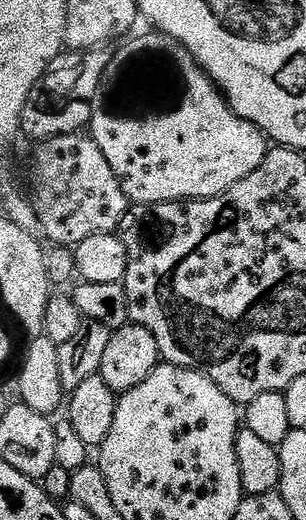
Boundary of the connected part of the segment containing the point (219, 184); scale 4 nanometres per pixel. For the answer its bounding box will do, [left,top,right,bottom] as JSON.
[90,68,270,205]

